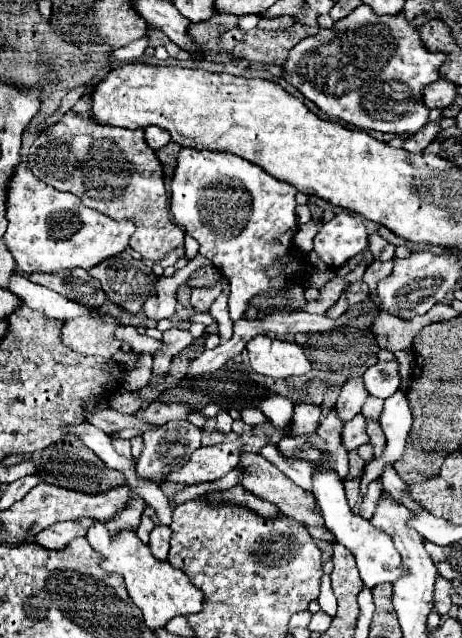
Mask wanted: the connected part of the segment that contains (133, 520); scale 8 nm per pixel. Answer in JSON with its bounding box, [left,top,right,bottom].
[107,494,145,534]

